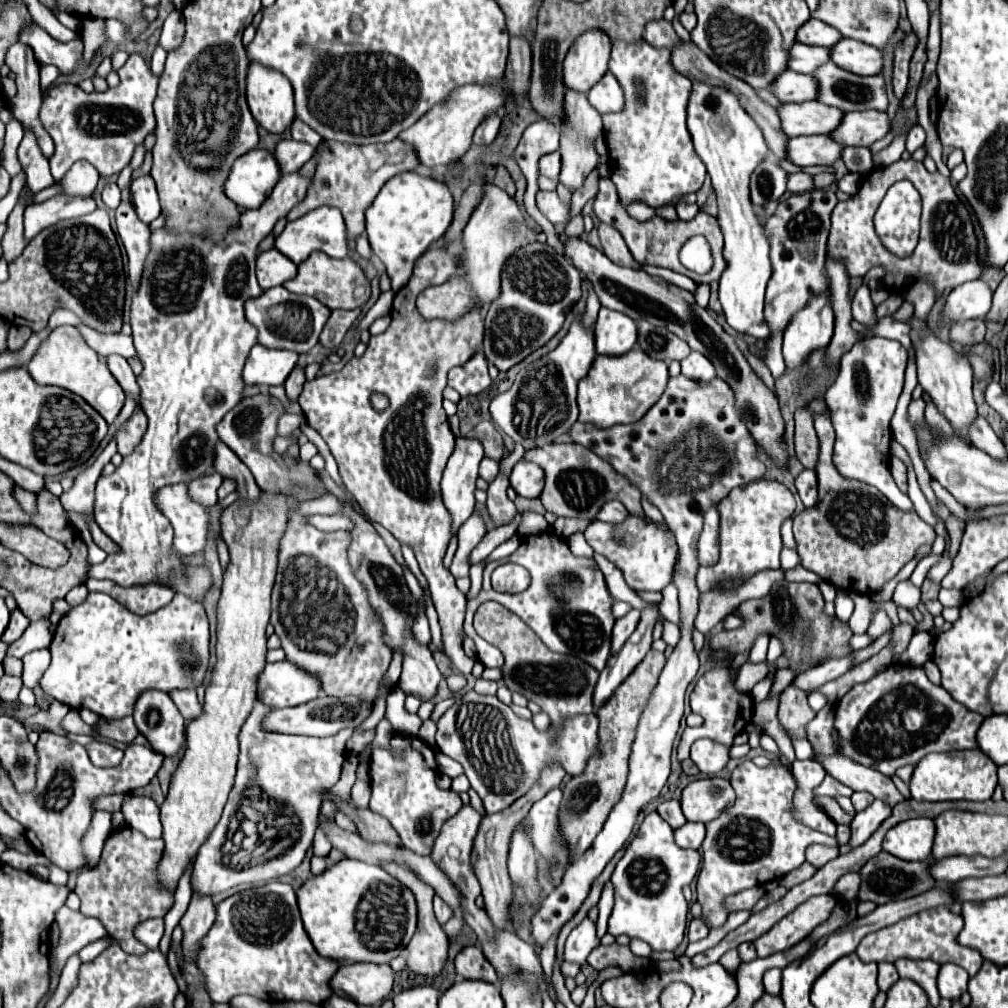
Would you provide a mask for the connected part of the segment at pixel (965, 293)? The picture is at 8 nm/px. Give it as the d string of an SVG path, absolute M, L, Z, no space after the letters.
M967 281L955 287L945 301L943 319L947 321L969 321L969 319L983 319L991 309L991 289L981 281Z

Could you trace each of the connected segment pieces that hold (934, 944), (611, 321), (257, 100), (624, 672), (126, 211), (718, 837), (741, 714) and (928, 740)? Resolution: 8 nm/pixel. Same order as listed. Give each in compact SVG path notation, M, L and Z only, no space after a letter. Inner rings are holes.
M935 907L935 909L925 909L915 915L909 915L885 929L879 929L875 933L869 933L857 947L857 955L861 961L869 963L881 963L881 961L897 961L901 957L907 959L931 959L937 963L955 963L963 967L971 977L979 971L983 957L977 949L965 947L957 943L957 935L963 929L963 917L951 913L949 907Z
M601 307L595 321L595 347L599 355L623 355L637 341L637 325L631 317Z
M259 63L249 65L247 103L255 121L269 133L281 135L295 119L291 83L285 75Z
M645 609L641 613L641 621L637 629L633 631L625 647L617 655L609 657L607 667L601 671L595 693L593 693L593 713L597 713L597 709L601 709L609 701L613 691L633 673L633 669L649 653L651 643L653 643L651 633L653 633L655 623L657 623L657 611Z
M125 197L121 201L121 205L117 207L117 231L119 237L125 245L127 257L129 257L129 279L131 279L131 287L133 293L137 293L139 281L141 281L141 271L145 265L145 259L149 255L149 227L145 223L141 223L141 219L137 217L131 201Z
M779 759L767 767L743 761L731 773L731 785L737 793L735 805L725 809L719 819L705 825L707 837L701 845L703 867L697 877L697 899L703 907L701 919L709 929L717 929L727 921L729 911L725 907L725 897L781 879L789 871L797 869L805 861L805 849L811 843L838 846L836 837L809 829L791 817L795 781Z
M717 665L713 669L709 669L695 685L693 693L691 693L691 711L699 713L705 723L701 727L687 727L681 735L679 741L679 749L677 749L677 757L679 761L689 757L689 747L693 745L693 741L697 739L713 739L717 743L723 743L725 747L733 745L733 739L737 733L741 733L753 719L753 699L749 693L741 693L735 687L735 675L731 673L729 667L725 665Z
M895 663L889 665L885 671L877 673L873 679L855 685L841 701L835 705L835 731L841 737L841 747L847 757L867 767L881 771L883 775L891 777L903 765L917 763L925 755L933 751L955 751L955 749L975 749L977 747L977 729L981 727L983 717L961 707L943 687L933 685L923 667Z

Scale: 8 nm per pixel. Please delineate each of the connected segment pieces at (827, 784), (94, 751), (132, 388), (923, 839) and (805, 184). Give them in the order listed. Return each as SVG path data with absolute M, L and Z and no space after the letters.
M827 775L823 779L823 783L815 789L815 795L827 795L827 797L839 797L839 795L843 795L843 797L851 797L853 791L849 787L845 787L843 783L837 783L837 779L833 779L833 777Z
M101 741L87 745L87 751L89 751L89 759L97 767L117 767L123 759L123 751L115 749L109 743L101 743Z
M113 353L113 355L107 357L107 365L109 365L109 371L113 373L113 377L123 387L123 391L125 393L133 393L135 399L139 399L139 385L135 381L135 373L133 373L131 365L127 363L127 359Z
M907 819L887 831L883 849L905 861L925 861L931 857L935 823L931 819Z
M791 173L787 177L787 191L791 191L791 193L805 193L809 189L813 189L811 175L807 175L807 173Z

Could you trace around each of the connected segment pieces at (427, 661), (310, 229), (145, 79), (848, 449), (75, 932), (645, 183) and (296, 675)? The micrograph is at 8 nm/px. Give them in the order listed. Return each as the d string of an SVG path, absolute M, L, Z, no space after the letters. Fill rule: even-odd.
M339 499L339 503L341 503L339 515L349 517L353 521L353 529L349 531L351 543L349 543L349 549L347 549L349 565L353 567L353 573L357 575L357 579L367 589L369 603L371 603L373 611L377 613L377 617L383 623L385 645L403 655L403 673L401 673L401 679L399 679L397 685L407 695L421 695L425 699L433 699L435 691L437 691L437 685L441 681L441 673L439 673L427 645L421 645L413 635L415 617L409 613L409 609L411 609L411 591L407 587L403 567L395 561L393 553L389 551L389 547L385 545L381 535L375 531L375 527L367 519L363 519L349 503L345 503L341 499Z
M319 207L315 211L309 211L307 215L299 217L297 221L291 221L285 225L283 233L275 239L275 247L287 255L295 265L303 263L313 251L323 251L329 257L341 259L349 255L349 245L347 245L347 229L341 211L335 207Z
M133 53L117 75L121 79L119 85L113 89L109 87L105 93L85 93L73 83L59 83L43 89L39 119L55 143L55 153L49 157L55 181L59 181L77 159L85 159L95 165L103 177L119 173L129 165L135 147L141 145L155 129L153 99L157 93L157 77L147 61L139 53Z
M871 337L857 341L851 351L841 357L841 369L835 383L825 393L825 403L831 411L831 423L837 433L833 463L837 471L849 479L859 479L877 487L895 507L909 511L913 503L897 487L889 471L889 445L891 427L889 421L895 413L897 399L903 391L907 367L907 351L899 341ZM859 373L867 373L867 391L859 389Z
M61 907L55 915L55 921L59 925L61 937L53 949L53 967L49 971L49 977L59 975L71 955L79 953L85 945L107 935L99 919L81 915L81 911L71 911L69 907Z
M645 39L637 41L615 41L609 61L609 71L617 77L619 85L625 93L625 107L621 113L605 113L603 115L603 131L609 147L609 169L611 181L617 187L619 201L623 207L641 201L649 207L657 209L681 197L685 193L695 193L701 189L707 169L701 157L693 149L693 141L689 129L685 125L685 107L691 91L691 81L681 75L671 65L671 51L667 47L653 47Z
M269 663L259 675L257 695L269 707L295 707L321 695L321 679L303 671L295 663Z

